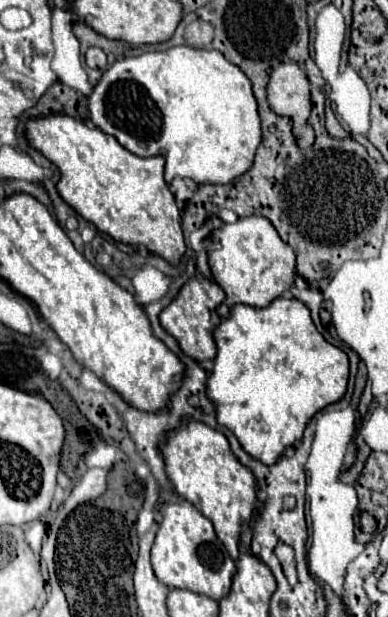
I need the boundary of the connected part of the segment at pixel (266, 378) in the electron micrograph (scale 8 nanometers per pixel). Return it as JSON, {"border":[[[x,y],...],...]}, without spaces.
{"border":[[[276,298],[268,308],[236,304],[230,308],[230,316],[222,318],[214,328],[214,342],[216,356],[208,374],[206,396],[216,408],[216,420],[236,434],[246,454],[264,464],[274,464],[284,448],[302,438],[308,418],[320,408],[338,402],[346,392],[348,356],[322,338],[310,320],[310,310],[296,298]]]}

